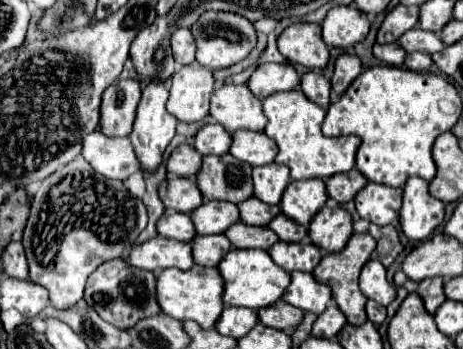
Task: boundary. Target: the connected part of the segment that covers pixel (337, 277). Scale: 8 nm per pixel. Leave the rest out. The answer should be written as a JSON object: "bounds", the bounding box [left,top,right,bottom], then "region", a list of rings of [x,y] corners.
{"bounds":[312,233,376,325],"region":[[[354,233],[342,251],[338,251],[338,253],[326,253],[322,257],[320,265],[312,271],[312,275],[320,283],[324,283],[324,285],[328,285],[332,289],[332,299],[336,301],[338,309],[346,315],[346,319],[348,319],[350,325],[362,325],[368,319],[366,311],[364,311],[364,303],[368,299],[358,289],[358,275],[360,275],[360,269],[364,267],[364,263],[370,259],[370,253],[374,251],[374,247],[376,247],[376,241],[374,241],[374,237],[370,233],[362,233],[362,235]]]}

